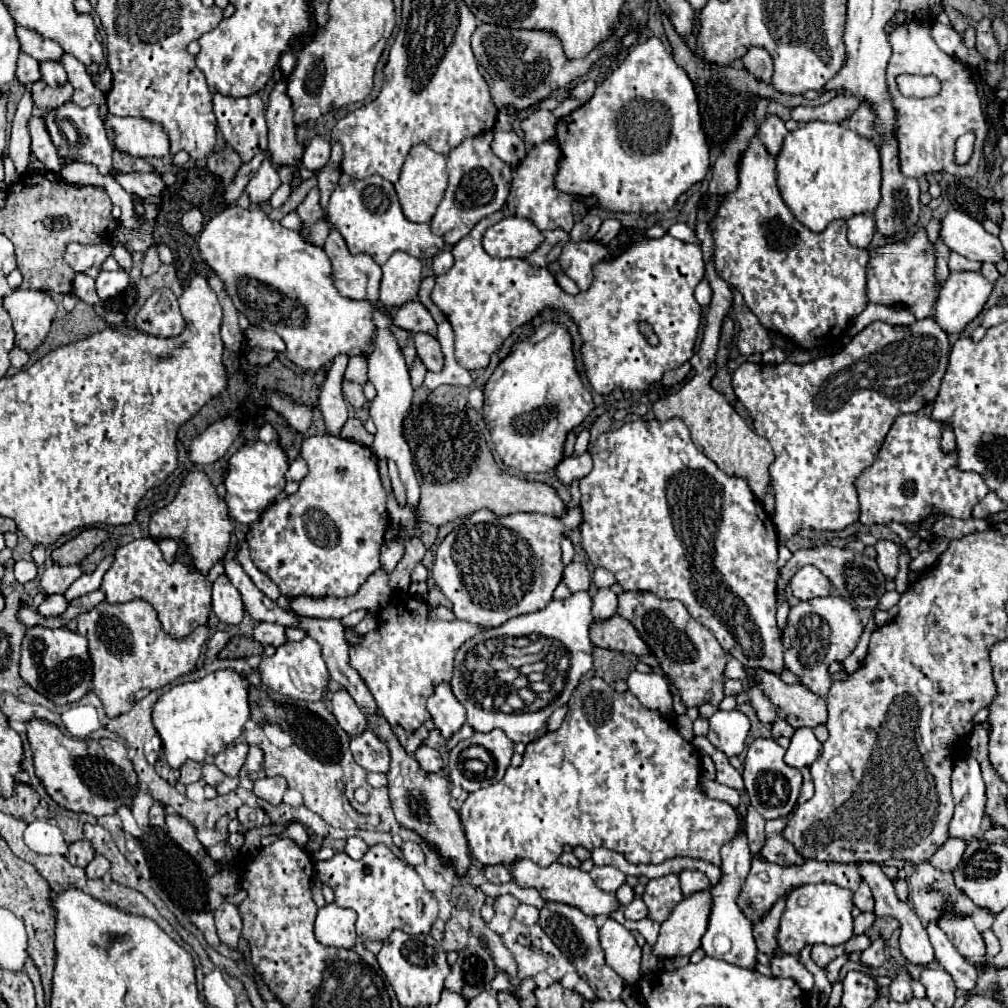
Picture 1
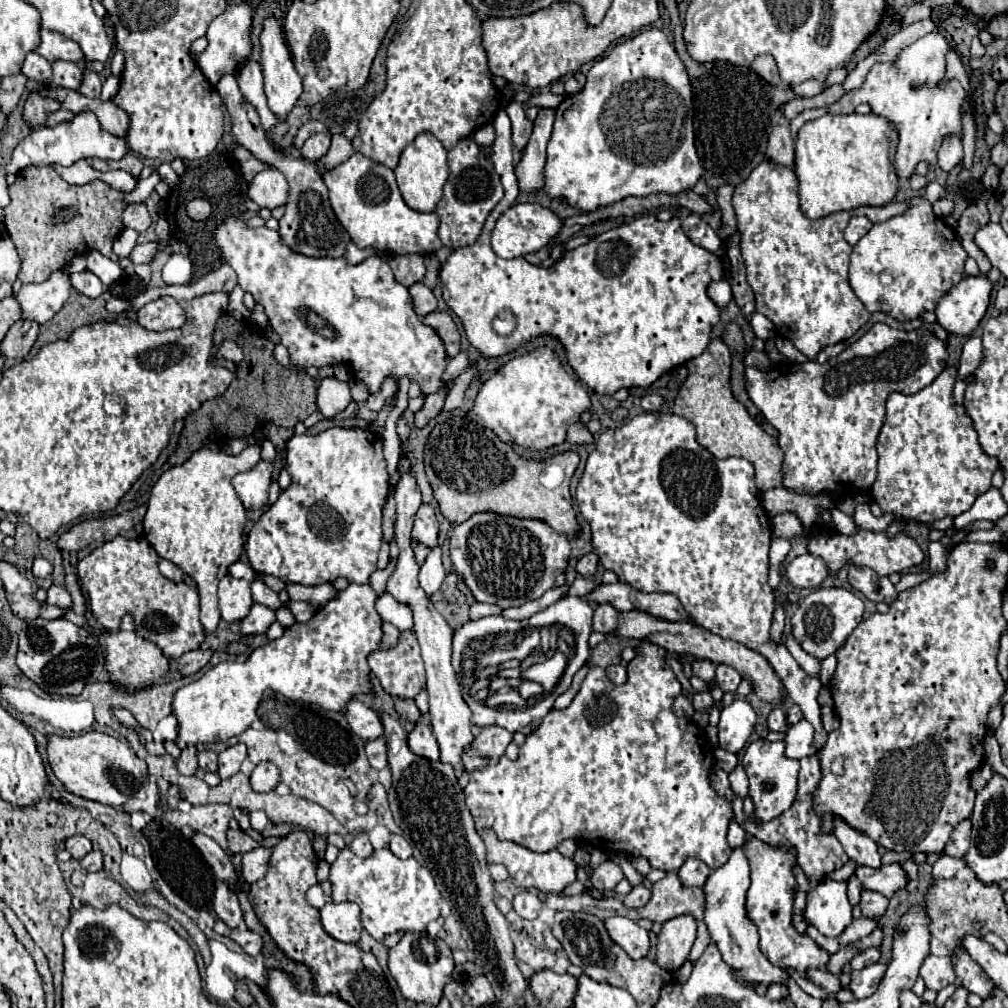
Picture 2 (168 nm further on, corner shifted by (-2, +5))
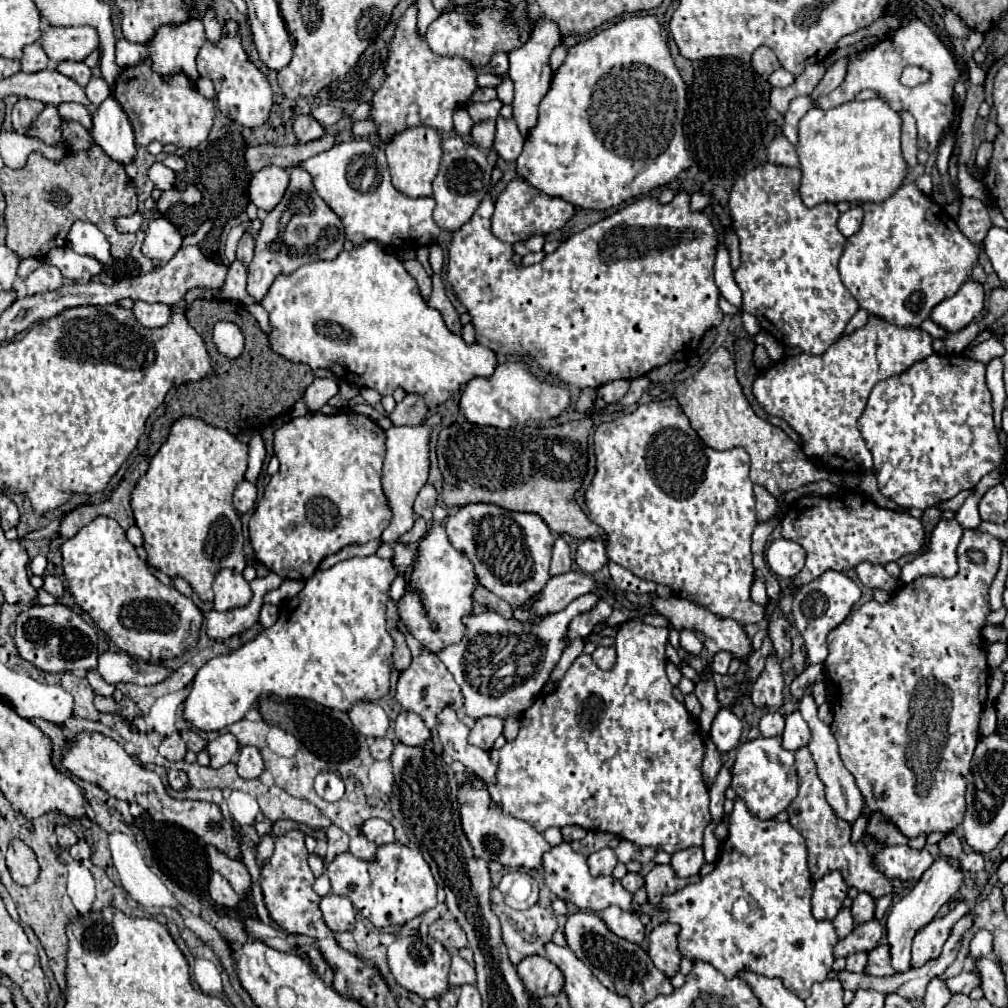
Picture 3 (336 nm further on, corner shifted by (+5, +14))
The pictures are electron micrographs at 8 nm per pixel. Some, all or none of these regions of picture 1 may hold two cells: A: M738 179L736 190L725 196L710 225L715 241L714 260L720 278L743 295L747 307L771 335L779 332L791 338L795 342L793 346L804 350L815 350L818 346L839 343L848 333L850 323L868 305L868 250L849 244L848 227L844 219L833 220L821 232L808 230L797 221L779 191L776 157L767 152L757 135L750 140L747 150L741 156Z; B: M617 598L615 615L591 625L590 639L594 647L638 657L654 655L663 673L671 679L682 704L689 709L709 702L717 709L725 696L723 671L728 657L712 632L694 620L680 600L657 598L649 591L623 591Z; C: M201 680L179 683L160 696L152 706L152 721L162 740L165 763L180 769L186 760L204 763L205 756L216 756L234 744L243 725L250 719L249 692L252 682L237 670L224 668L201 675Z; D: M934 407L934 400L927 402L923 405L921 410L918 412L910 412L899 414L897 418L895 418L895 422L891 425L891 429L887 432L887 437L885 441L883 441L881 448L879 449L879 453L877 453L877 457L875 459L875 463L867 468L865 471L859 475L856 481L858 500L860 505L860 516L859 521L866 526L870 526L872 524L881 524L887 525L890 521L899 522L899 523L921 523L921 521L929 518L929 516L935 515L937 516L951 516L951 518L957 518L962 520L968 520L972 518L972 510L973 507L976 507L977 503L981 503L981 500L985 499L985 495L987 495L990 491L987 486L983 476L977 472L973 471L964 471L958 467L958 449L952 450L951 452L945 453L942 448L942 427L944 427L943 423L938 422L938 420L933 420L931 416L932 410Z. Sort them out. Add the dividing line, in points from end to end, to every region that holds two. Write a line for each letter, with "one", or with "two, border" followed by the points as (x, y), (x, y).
A: one
B: two, border (616, 613), (624, 617), (632, 625), (652, 654)
C: one
D: one

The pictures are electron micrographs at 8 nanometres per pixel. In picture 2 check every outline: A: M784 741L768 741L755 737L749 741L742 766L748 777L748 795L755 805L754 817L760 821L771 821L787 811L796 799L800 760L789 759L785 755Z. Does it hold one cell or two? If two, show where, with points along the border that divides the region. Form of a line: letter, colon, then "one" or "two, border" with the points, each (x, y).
A: one

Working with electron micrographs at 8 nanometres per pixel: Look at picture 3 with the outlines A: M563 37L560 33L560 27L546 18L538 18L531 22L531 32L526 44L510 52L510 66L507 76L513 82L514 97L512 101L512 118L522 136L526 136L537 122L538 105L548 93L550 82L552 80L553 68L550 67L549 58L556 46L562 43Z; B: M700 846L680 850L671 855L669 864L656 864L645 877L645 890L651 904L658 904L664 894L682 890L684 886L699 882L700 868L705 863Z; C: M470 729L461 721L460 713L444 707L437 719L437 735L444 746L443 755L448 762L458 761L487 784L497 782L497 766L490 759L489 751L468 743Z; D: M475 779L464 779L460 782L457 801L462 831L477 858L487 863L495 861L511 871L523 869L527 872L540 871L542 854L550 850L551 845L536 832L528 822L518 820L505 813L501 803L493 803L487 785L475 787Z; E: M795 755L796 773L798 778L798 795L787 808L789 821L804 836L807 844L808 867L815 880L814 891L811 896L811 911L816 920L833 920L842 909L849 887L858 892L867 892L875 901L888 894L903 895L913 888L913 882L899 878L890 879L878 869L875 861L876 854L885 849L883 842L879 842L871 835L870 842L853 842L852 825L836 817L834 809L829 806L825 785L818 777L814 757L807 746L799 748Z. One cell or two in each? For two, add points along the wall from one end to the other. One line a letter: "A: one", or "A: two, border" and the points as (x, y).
A: one
B: two, border (669, 864), (680, 877), (698, 875)
C: one
D: one
E: two, border (815, 881), (828, 871), (835, 869), (849, 886)

